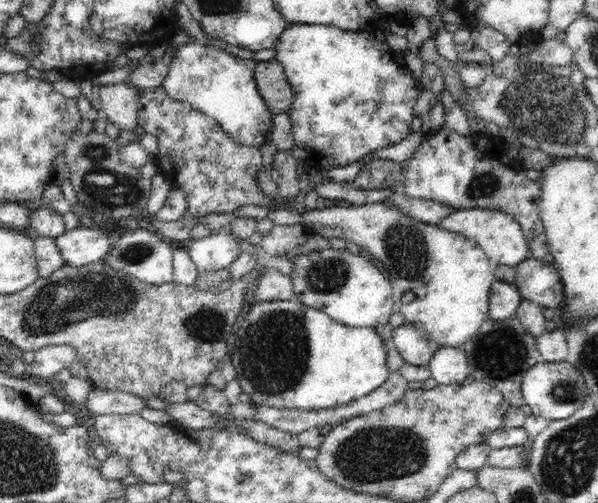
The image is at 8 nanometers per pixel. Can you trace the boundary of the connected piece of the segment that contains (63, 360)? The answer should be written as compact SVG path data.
M49 345L34 352L34 361L28 365L28 371L40 382L45 382L75 361L75 348L72 346Z

